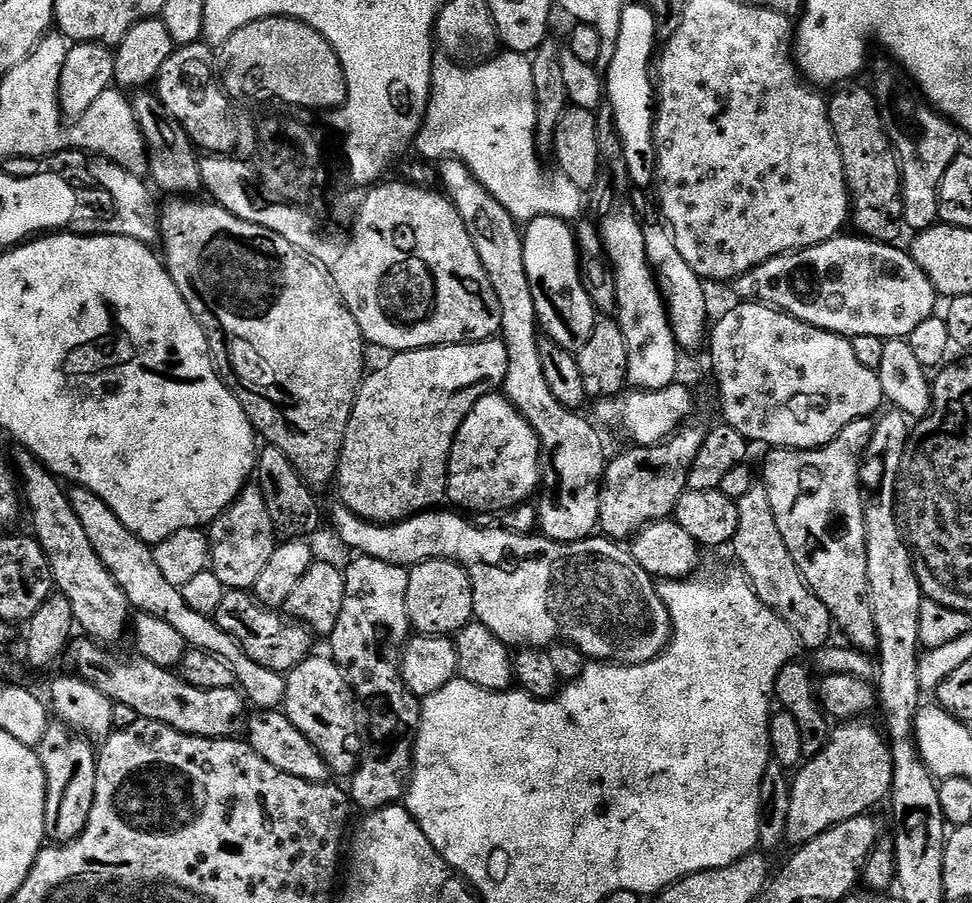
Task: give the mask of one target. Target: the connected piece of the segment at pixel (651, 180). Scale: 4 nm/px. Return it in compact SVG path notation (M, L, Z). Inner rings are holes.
M629 2L623 8L614 59L604 74L606 102L610 104L622 148L620 156L627 168L628 181L635 189L655 185L657 174L656 88L653 79L650 80L650 60L653 61L656 52L657 34L653 12L642 4Z

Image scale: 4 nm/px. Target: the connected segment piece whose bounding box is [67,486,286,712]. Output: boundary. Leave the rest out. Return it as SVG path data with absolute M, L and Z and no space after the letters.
M79 486L69 487L67 494L70 506L74 506L74 514L78 514L78 522L82 522L82 527L86 529L86 538L90 538L90 546L94 546L94 554L102 558L102 566L106 566L114 582L122 586L129 605L137 613L162 618L162 622L182 634L189 649L197 648L227 662L230 670L234 670L236 684L246 693L253 709L277 711L286 698L285 673L266 670L266 666L254 662L254 658L250 658L250 654L246 654L246 650L242 650L242 646L234 642L234 638L230 638L230 634L226 634L226 630L222 630L213 617L198 614L198 610L190 610L190 606L186 606L186 598L182 598L180 588L170 585L165 575L158 570L153 549L145 540L140 540L133 532L126 530L122 518L118 518L118 514L114 514L114 510L110 510L110 506L98 498L98 494Z

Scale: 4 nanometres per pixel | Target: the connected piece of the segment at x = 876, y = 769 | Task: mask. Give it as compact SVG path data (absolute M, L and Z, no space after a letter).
M857 718L836 726L840 728L833 727L826 747L811 757L795 773L797 776L791 777L788 836L793 840L793 845L810 842L835 824L871 813L875 804L889 799L892 790L892 750L879 727L876 729L874 725L864 723L868 722Z

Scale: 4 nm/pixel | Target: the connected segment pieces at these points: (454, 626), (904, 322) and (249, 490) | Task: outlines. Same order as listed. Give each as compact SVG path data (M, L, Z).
M424 560L413 564L408 573L406 610L419 635L455 637L467 624L473 623L476 614L468 572L452 560Z
M841 234L834 237L833 240L822 242L818 246L810 246L809 248L802 248L798 252L787 252L785 256L775 256L766 262L762 262L758 266L754 266L754 270L750 270L746 274L742 274L734 282L734 288L741 301L755 302L757 304L768 304L772 308L778 308L781 312L788 312L794 318L798 318L807 324L818 326L827 332L837 332L840 336L847 336L849 338L854 336L861 336L862 334L870 334L879 340L899 340L907 338L911 332L918 330L918 326L922 326L922 322L926 322L937 311L936 300L938 301L938 294L934 290L934 286L926 279L924 272L919 266L913 262L911 255L907 251L904 252L892 242L881 242L878 240L870 240L859 234Z
M249 486L240 493L236 503L222 513L210 526L210 571L222 582L225 589L255 589L262 569L274 554L278 537L270 522L270 510L266 510L266 498L259 487Z

